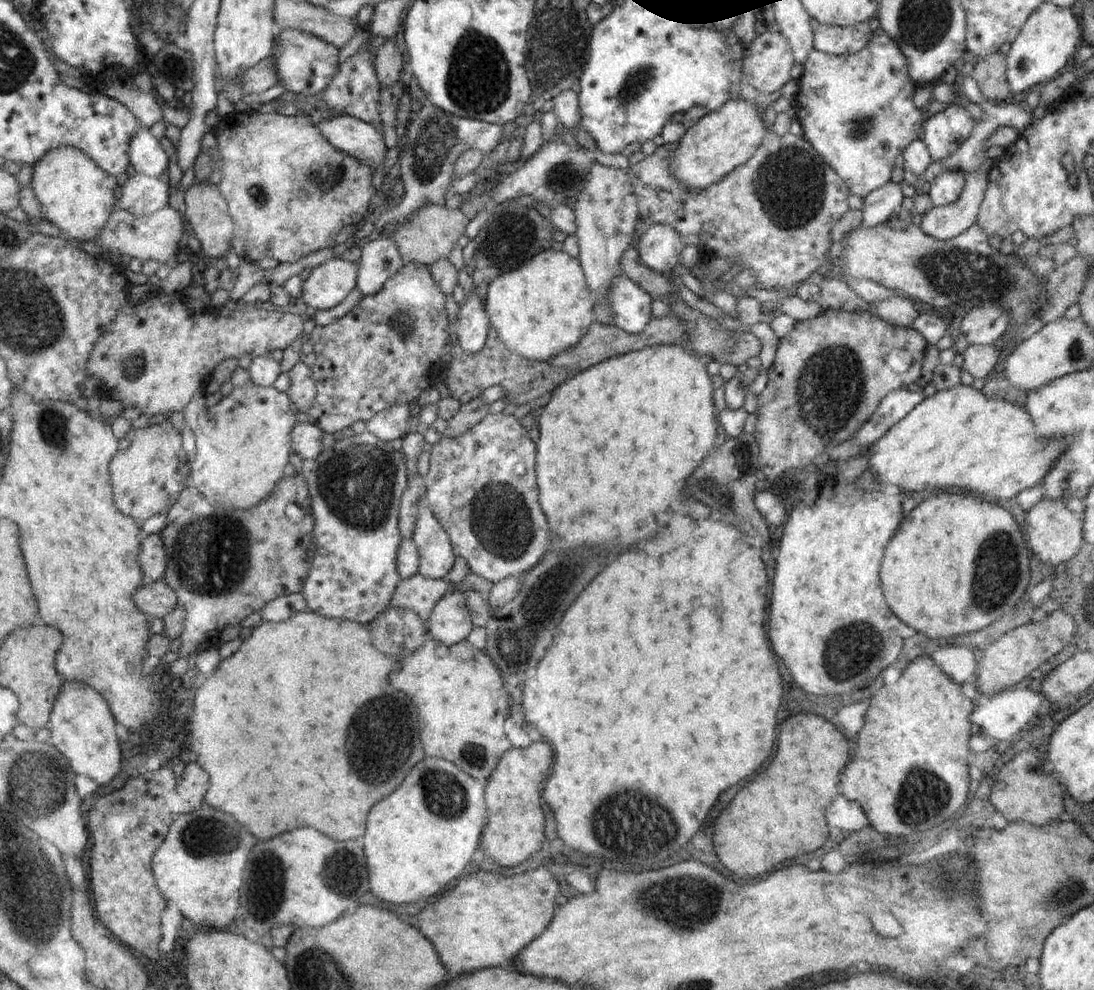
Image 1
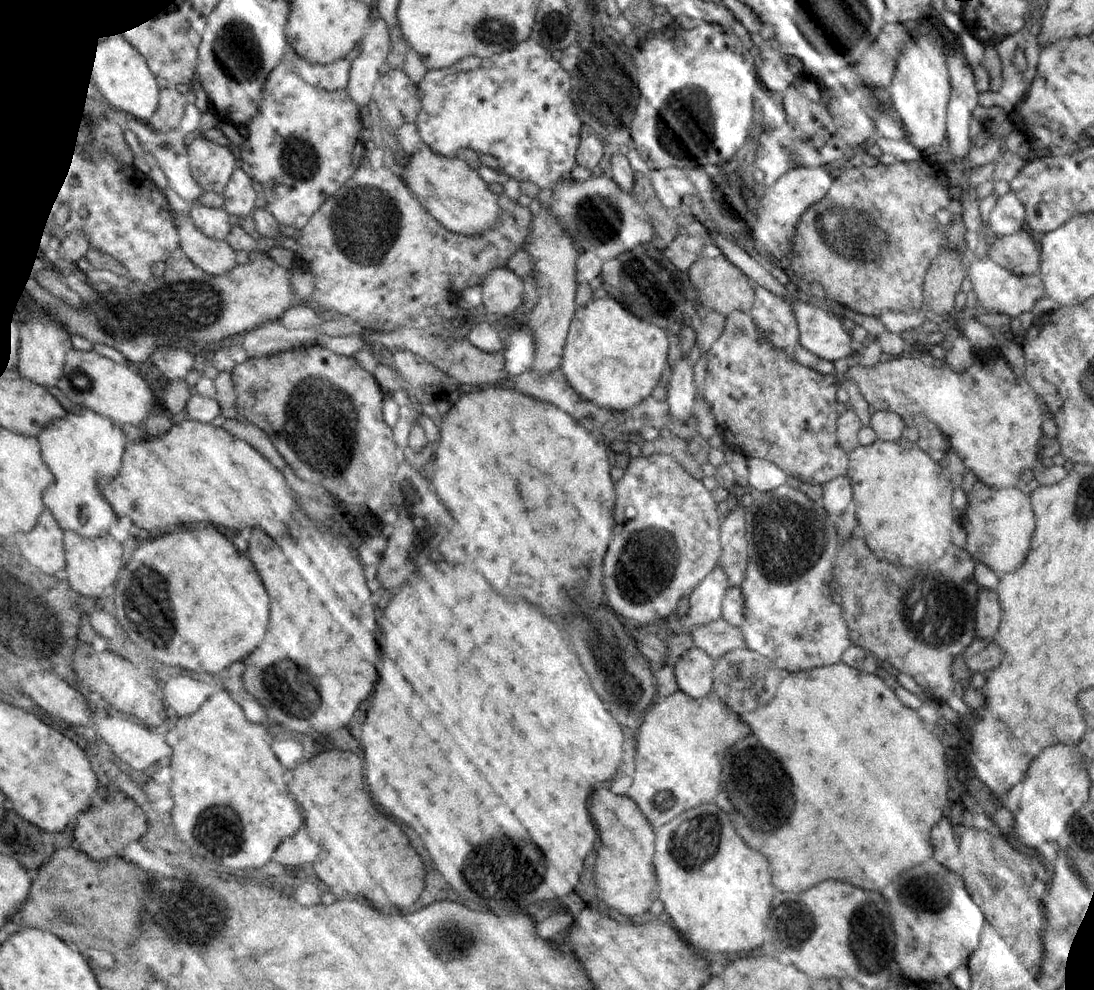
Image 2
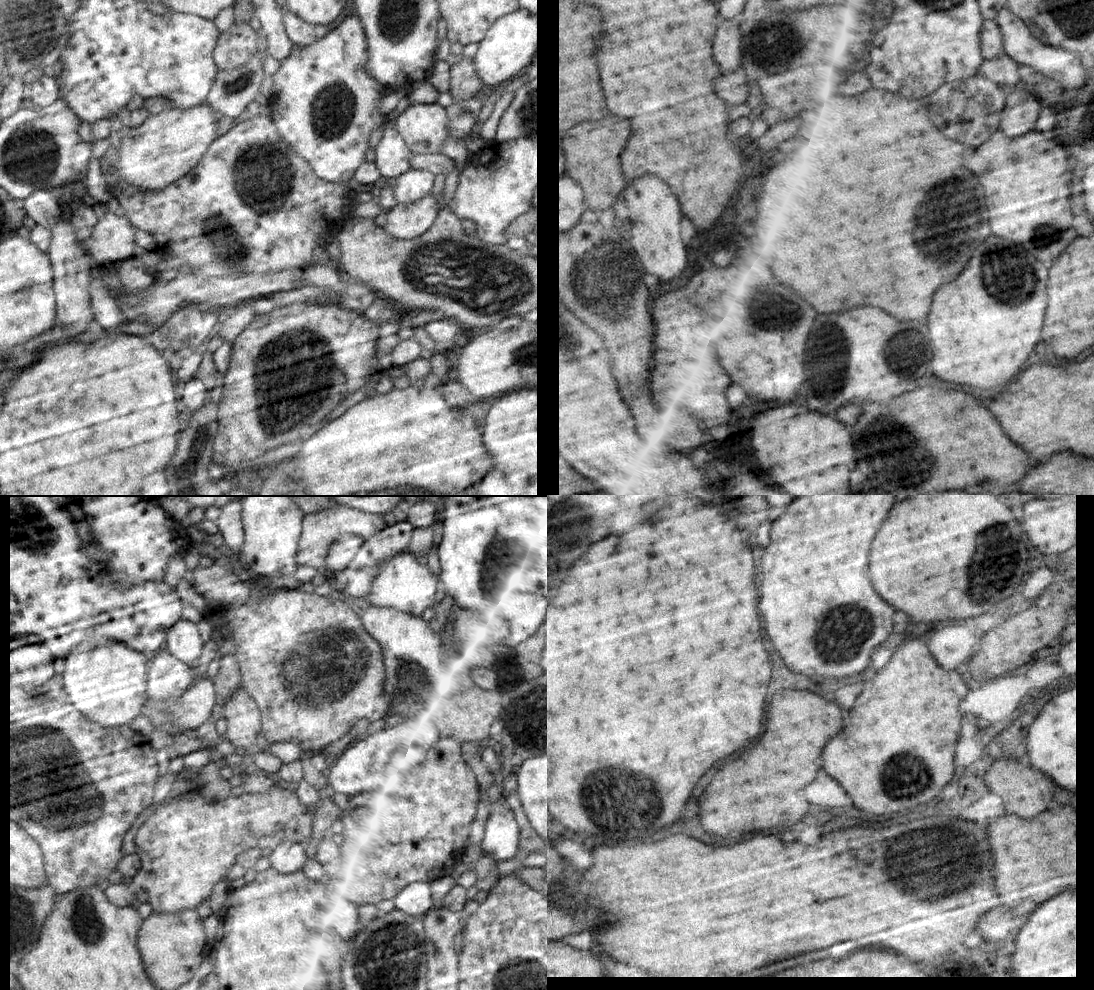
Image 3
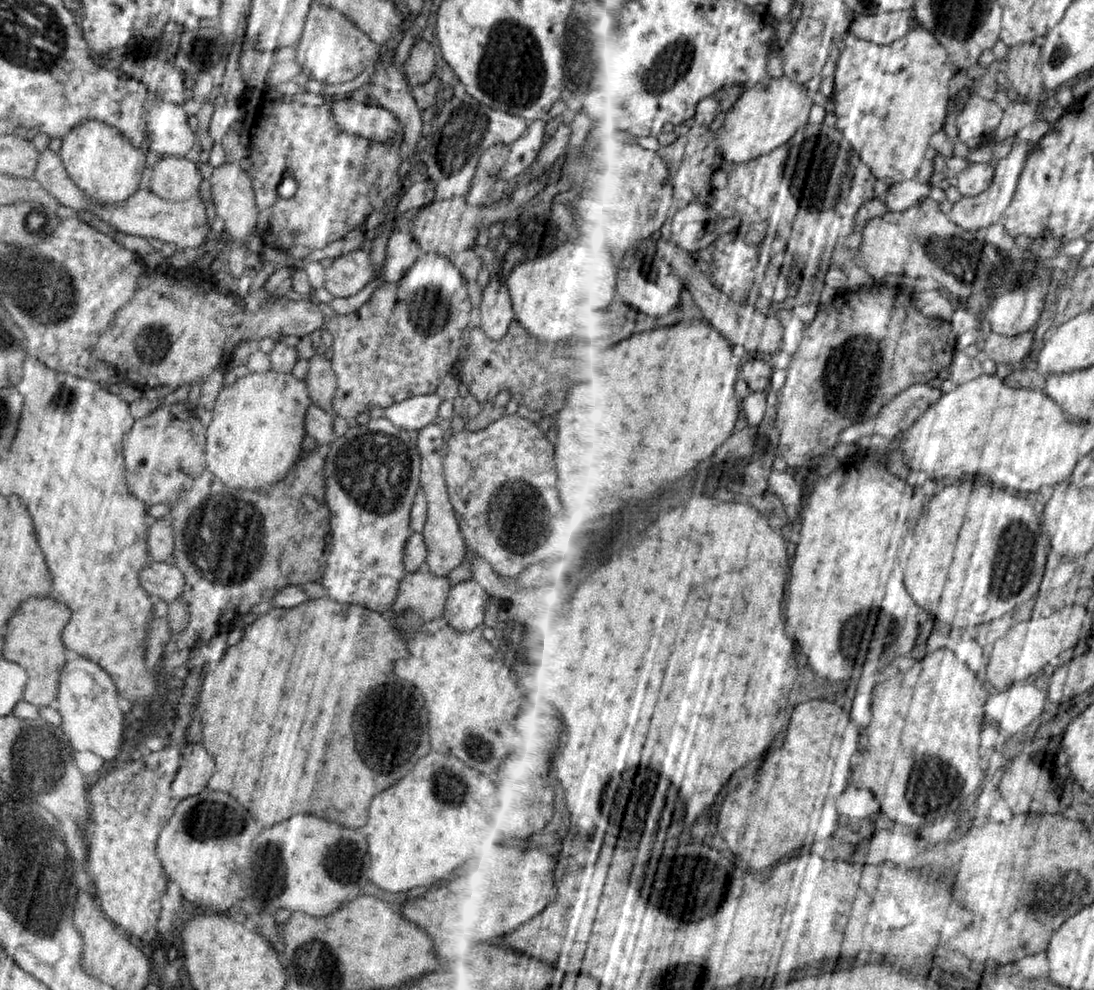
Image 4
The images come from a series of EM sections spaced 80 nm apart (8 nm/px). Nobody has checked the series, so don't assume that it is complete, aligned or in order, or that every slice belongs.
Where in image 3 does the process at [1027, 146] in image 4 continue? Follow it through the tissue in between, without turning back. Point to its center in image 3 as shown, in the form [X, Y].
[404, 222]

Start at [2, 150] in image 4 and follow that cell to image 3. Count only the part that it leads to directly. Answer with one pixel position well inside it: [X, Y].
[31, 666]

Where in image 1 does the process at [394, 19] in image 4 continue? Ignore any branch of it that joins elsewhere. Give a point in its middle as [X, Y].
[293, 11]

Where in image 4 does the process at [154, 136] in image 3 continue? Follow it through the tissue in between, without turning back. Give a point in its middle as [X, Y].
[767, 116]

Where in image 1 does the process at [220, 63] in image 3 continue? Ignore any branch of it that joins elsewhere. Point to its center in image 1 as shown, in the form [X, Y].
[767, 69]

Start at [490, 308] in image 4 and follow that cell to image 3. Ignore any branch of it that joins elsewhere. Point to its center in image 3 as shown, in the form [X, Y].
[501, 841]

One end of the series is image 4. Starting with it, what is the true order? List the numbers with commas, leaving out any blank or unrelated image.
4, 1, 2, 3

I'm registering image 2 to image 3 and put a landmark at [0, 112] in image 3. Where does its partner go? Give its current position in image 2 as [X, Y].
[633, 177]

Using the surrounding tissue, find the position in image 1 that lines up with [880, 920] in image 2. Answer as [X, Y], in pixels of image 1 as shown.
[254, 868]

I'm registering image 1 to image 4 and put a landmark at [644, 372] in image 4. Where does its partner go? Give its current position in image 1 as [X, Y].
[623, 391]

